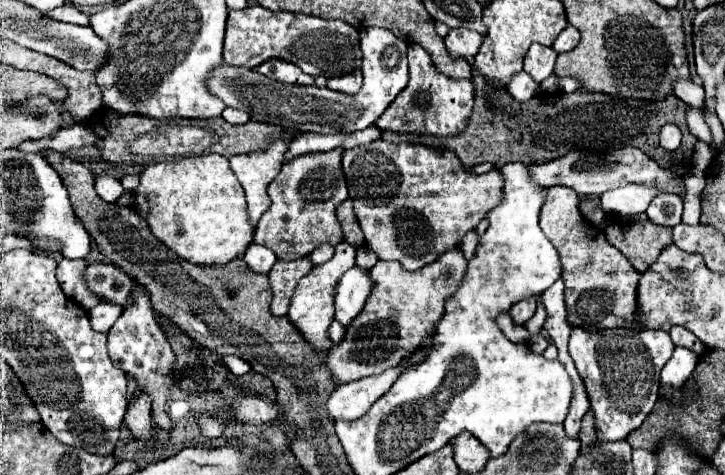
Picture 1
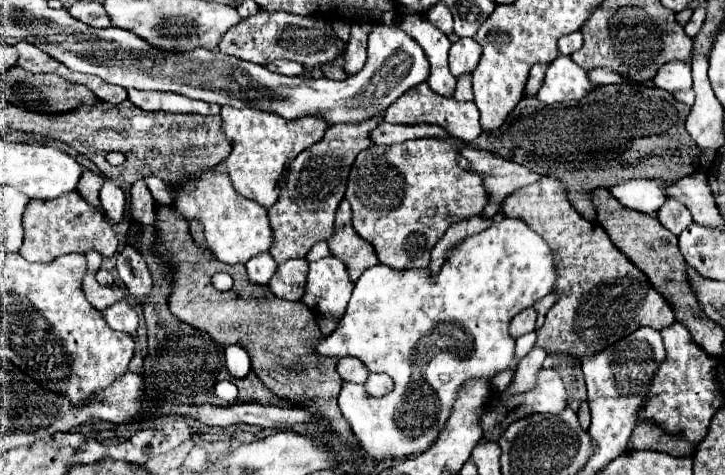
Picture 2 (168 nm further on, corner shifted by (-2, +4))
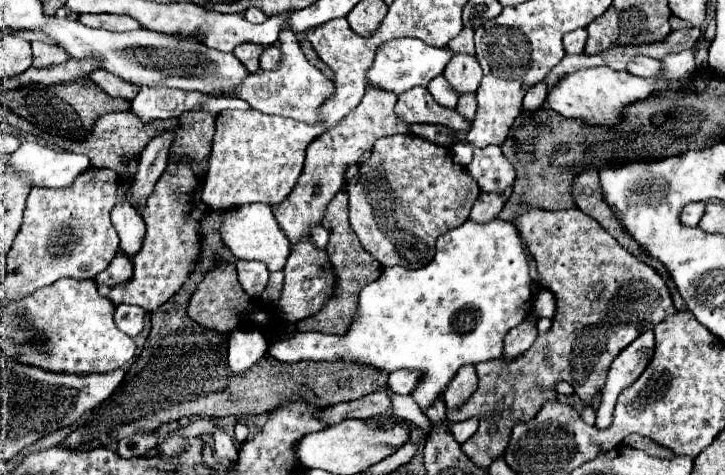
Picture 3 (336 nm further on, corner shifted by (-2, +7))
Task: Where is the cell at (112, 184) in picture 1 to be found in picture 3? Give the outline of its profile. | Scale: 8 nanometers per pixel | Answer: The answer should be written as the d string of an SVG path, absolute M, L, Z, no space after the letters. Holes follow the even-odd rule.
M123 199L113 209L111 221L119 233L121 251L127 257L135 257L137 251L143 247L143 237L145 237L145 221L141 213L135 207L131 207L127 199Z

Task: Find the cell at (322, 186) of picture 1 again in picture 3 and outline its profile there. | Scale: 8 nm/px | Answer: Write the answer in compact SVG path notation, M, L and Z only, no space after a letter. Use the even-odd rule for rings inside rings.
M367 87L361 103L347 117L343 117L343 121L339 125L331 127L327 133L317 137L307 147L305 167L303 167L303 173L301 173L297 185L293 187L291 195L273 209L277 223L281 225L281 229L285 231L285 235L289 237L291 243L297 243L301 237L309 235L311 225L321 223L329 201L345 185L345 169L357 161L363 161L371 153L373 143L377 139L395 135L395 133L409 135L409 137L413 135L409 125L395 115L395 111L393 111L395 103L397 103L395 93L377 89L377 87Z

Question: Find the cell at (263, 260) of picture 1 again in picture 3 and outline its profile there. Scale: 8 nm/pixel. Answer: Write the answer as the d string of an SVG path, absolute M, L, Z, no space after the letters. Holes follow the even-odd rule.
M237 261L239 283L249 297L261 297L269 281L269 269L261 261Z

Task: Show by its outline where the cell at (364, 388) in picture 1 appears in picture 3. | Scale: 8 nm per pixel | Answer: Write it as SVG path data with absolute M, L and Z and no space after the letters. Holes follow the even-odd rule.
M407 369L389 373L389 389L395 393L409 395L415 385L419 385L419 373L411 373Z

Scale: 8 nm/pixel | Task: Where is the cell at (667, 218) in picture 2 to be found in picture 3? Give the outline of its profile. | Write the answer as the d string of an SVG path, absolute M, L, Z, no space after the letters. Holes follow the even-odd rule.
M691 203L683 209L681 213L681 223L683 225L689 225L689 227L695 227L699 223L699 219L703 217L705 213L705 205L703 203Z

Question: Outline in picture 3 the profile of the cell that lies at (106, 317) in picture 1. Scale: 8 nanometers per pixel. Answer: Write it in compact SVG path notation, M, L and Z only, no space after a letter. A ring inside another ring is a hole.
M119 305L115 309L115 325L129 337L137 337L143 331L145 309L135 305Z

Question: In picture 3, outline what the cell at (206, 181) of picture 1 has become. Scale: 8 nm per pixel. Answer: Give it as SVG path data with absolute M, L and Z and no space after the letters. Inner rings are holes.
M253 203L253 205L241 205L235 209L229 209L225 213L225 223L223 223L221 235L235 259L263 261L269 271L283 269L287 263L287 257L291 253L291 243L287 241L287 235L279 229L279 223L275 221L273 209L269 205Z

